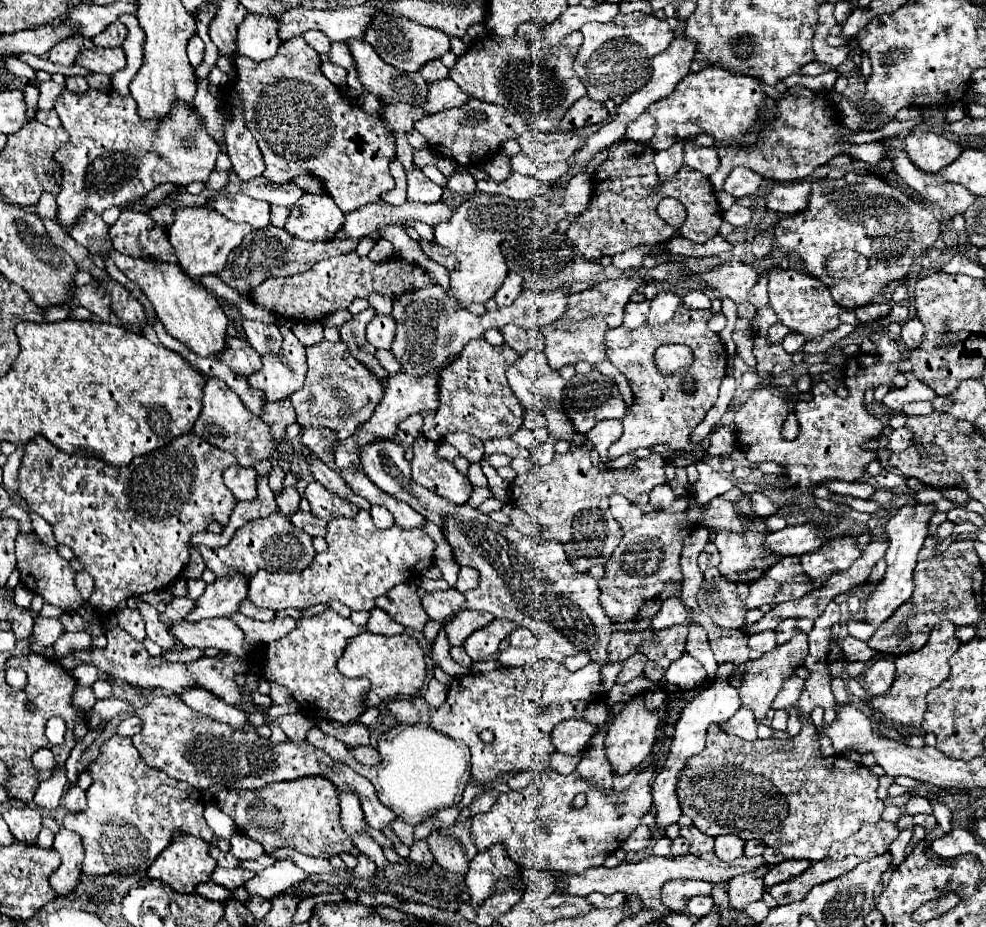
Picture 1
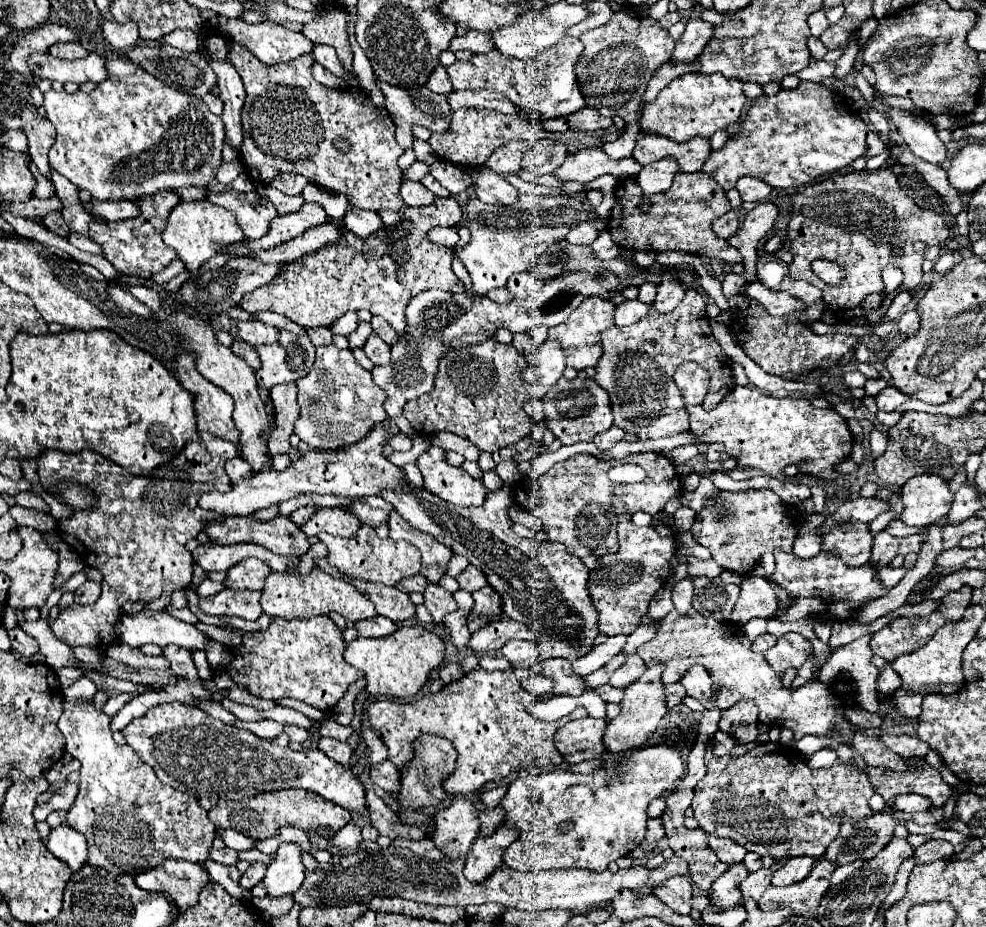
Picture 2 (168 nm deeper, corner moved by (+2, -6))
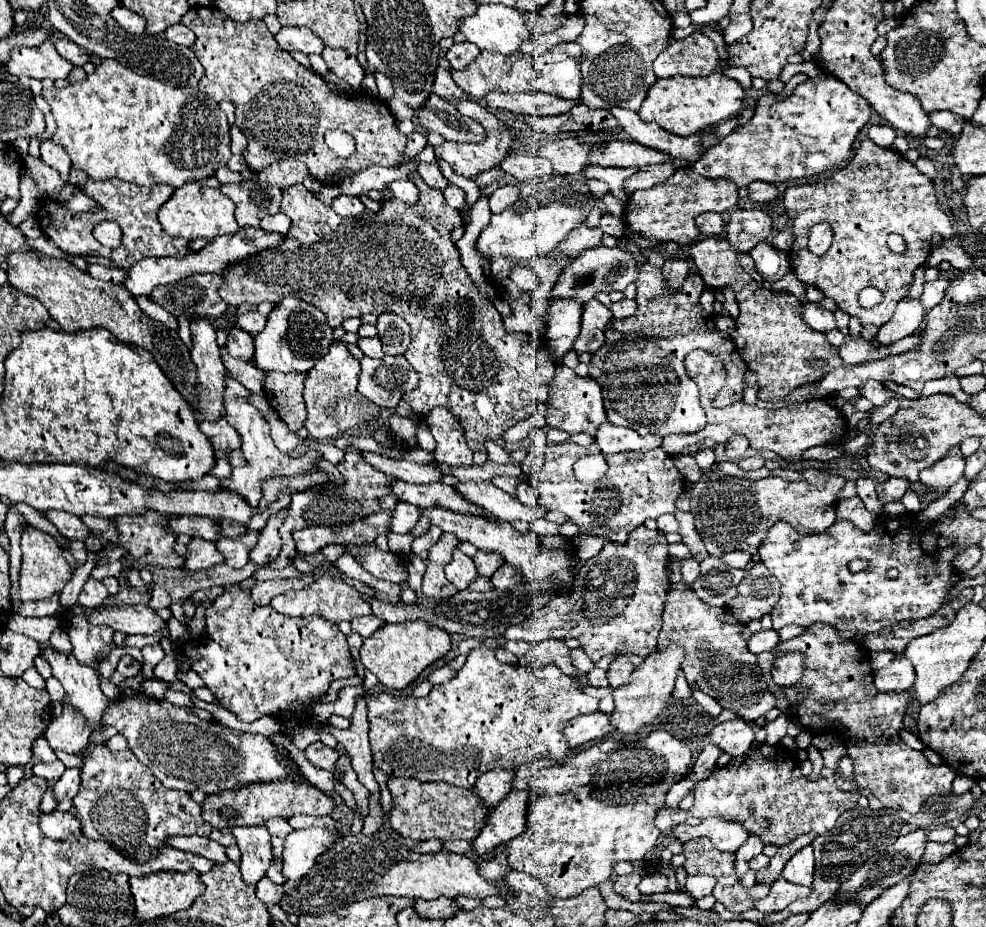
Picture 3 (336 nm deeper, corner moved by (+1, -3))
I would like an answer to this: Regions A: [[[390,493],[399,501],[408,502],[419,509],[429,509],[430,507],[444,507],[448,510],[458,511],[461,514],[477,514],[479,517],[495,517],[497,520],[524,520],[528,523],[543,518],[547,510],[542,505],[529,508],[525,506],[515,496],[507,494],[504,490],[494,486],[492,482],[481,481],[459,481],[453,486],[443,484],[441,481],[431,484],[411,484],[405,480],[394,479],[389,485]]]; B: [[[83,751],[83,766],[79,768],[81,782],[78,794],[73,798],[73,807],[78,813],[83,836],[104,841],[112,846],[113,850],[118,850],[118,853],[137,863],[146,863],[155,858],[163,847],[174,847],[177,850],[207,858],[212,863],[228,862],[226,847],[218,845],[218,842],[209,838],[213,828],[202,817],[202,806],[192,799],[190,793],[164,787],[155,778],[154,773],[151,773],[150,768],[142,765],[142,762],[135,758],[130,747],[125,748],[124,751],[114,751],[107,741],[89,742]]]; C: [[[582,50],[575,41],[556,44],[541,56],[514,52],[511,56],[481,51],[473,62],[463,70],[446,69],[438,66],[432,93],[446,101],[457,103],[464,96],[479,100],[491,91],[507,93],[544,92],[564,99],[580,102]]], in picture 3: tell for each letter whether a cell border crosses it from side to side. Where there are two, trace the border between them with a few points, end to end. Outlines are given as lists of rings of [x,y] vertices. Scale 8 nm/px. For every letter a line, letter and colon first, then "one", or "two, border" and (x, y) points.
A: two, border (453, 486), (464, 498), (481, 506), (492, 516)
B: two, border (208, 837), (199, 834), (174, 835), (165, 840), (167, 846)
C: two, border (451, 69), (451, 78), (465, 95)

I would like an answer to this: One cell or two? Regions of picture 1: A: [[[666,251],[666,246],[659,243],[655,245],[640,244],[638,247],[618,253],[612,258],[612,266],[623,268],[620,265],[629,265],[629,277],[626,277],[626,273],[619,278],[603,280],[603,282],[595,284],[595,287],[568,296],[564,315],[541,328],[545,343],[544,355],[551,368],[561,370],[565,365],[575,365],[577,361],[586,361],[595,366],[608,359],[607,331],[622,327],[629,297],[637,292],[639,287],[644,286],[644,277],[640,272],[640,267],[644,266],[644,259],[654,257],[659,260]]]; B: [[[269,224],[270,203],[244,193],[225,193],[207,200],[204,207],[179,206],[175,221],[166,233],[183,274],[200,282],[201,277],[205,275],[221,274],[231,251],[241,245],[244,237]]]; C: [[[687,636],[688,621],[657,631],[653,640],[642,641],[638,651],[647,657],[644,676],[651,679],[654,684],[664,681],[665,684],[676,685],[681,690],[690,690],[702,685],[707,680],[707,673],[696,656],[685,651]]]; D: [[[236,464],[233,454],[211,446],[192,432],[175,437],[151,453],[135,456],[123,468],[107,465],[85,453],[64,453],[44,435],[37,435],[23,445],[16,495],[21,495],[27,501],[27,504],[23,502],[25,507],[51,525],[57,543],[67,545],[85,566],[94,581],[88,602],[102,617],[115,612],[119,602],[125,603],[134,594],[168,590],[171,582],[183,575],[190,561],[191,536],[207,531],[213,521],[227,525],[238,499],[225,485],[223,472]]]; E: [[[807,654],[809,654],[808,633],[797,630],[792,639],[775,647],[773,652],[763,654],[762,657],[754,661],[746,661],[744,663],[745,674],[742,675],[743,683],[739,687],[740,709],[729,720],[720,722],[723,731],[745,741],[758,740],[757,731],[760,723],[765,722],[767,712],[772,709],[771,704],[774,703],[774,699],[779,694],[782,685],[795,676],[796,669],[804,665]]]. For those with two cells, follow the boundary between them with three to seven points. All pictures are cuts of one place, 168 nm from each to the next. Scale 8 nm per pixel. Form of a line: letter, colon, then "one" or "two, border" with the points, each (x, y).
A: one
B: two, border (205, 207), (216, 210), (234, 222), (248, 223), (254, 229)
C: two, border (685, 651), (666, 669), (663, 676), (664, 680)
D: one
E: two, border (740, 706), (748, 706), (754, 712), (754, 717), (760, 722)

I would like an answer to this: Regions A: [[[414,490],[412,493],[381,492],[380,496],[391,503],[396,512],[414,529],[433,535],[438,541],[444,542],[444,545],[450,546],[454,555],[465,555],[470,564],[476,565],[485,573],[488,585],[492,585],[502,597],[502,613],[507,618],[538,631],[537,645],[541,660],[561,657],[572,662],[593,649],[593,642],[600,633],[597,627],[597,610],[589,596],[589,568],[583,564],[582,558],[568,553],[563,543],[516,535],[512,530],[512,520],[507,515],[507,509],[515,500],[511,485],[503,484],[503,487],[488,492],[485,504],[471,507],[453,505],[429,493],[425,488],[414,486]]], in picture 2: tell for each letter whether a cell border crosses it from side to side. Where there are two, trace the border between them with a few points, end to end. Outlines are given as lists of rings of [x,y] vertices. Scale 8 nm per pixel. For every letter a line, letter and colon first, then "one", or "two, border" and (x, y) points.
A: one

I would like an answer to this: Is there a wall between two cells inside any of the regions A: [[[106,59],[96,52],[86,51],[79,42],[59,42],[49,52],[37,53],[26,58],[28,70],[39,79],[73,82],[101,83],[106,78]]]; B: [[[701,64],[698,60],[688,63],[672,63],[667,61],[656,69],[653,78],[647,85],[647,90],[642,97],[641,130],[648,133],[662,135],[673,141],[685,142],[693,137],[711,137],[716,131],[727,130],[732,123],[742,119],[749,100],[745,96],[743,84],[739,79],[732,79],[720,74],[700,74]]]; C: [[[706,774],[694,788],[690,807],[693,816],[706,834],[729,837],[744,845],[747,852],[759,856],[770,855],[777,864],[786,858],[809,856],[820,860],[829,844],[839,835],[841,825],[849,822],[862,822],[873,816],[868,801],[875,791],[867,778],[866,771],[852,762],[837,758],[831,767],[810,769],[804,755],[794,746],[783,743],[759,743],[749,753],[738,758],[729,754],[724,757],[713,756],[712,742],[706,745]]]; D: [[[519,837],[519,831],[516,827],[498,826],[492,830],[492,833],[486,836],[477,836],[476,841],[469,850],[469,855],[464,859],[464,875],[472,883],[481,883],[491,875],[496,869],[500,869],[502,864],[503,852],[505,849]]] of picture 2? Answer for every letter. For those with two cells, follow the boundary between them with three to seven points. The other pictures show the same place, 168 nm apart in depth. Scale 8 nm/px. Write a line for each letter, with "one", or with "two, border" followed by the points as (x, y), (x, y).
A: two, border (47, 52), (56, 58), (67, 60), (81, 58), (89, 54)
B: two, border (699, 74), (686, 73), (673, 78), (652, 101), (643, 103)
C: one
D: one

